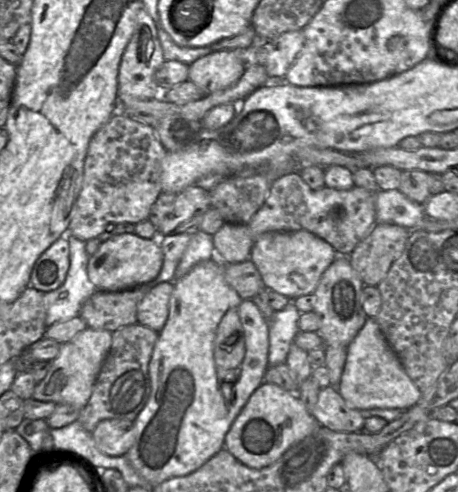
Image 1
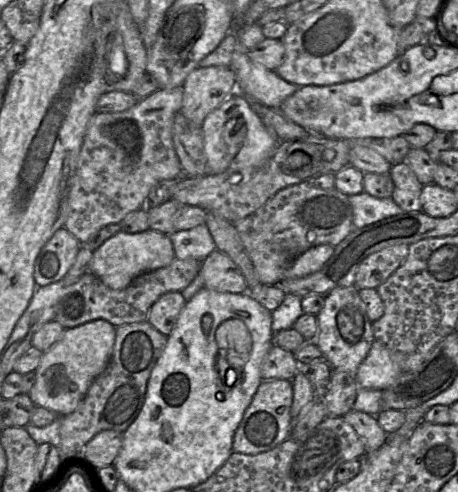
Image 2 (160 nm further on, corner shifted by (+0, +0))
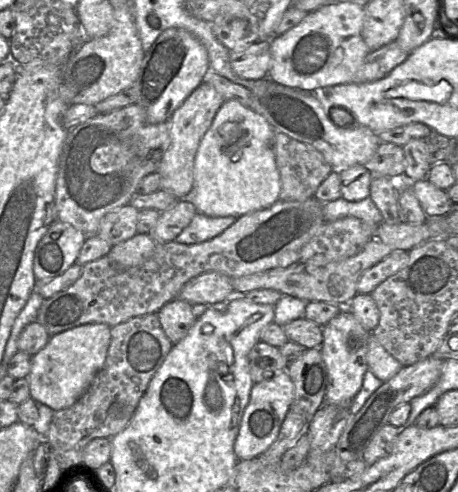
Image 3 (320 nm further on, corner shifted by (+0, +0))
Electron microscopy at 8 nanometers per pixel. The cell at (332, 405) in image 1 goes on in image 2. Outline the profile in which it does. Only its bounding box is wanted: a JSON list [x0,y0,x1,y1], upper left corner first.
[343,409,388,454]

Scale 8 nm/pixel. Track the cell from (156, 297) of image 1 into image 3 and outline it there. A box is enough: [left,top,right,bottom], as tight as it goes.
[157,298,195,345]

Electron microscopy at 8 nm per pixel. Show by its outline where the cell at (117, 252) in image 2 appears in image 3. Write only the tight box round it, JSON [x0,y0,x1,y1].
[107,233,157,267]

